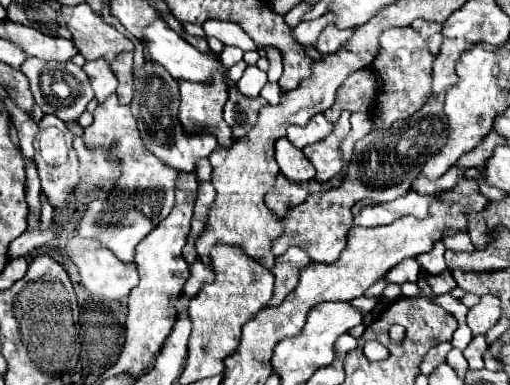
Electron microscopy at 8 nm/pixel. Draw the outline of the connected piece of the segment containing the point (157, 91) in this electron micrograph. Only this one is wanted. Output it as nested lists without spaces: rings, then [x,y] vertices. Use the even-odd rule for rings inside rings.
[[[145,62],[143,66],[133,68],[133,76],[135,96],[131,102],[131,110],[139,124],[145,146],[161,160],[167,160],[167,164],[177,172],[193,172],[197,168],[197,162],[209,158],[211,152],[217,148],[215,136],[211,136],[209,132],[199,132],[199,136],[187,136],[183,128],[179,128],[179,86],[175,80],[171,80],[171,76],[167,76],[165,68],[159,68],[159,64]]]

